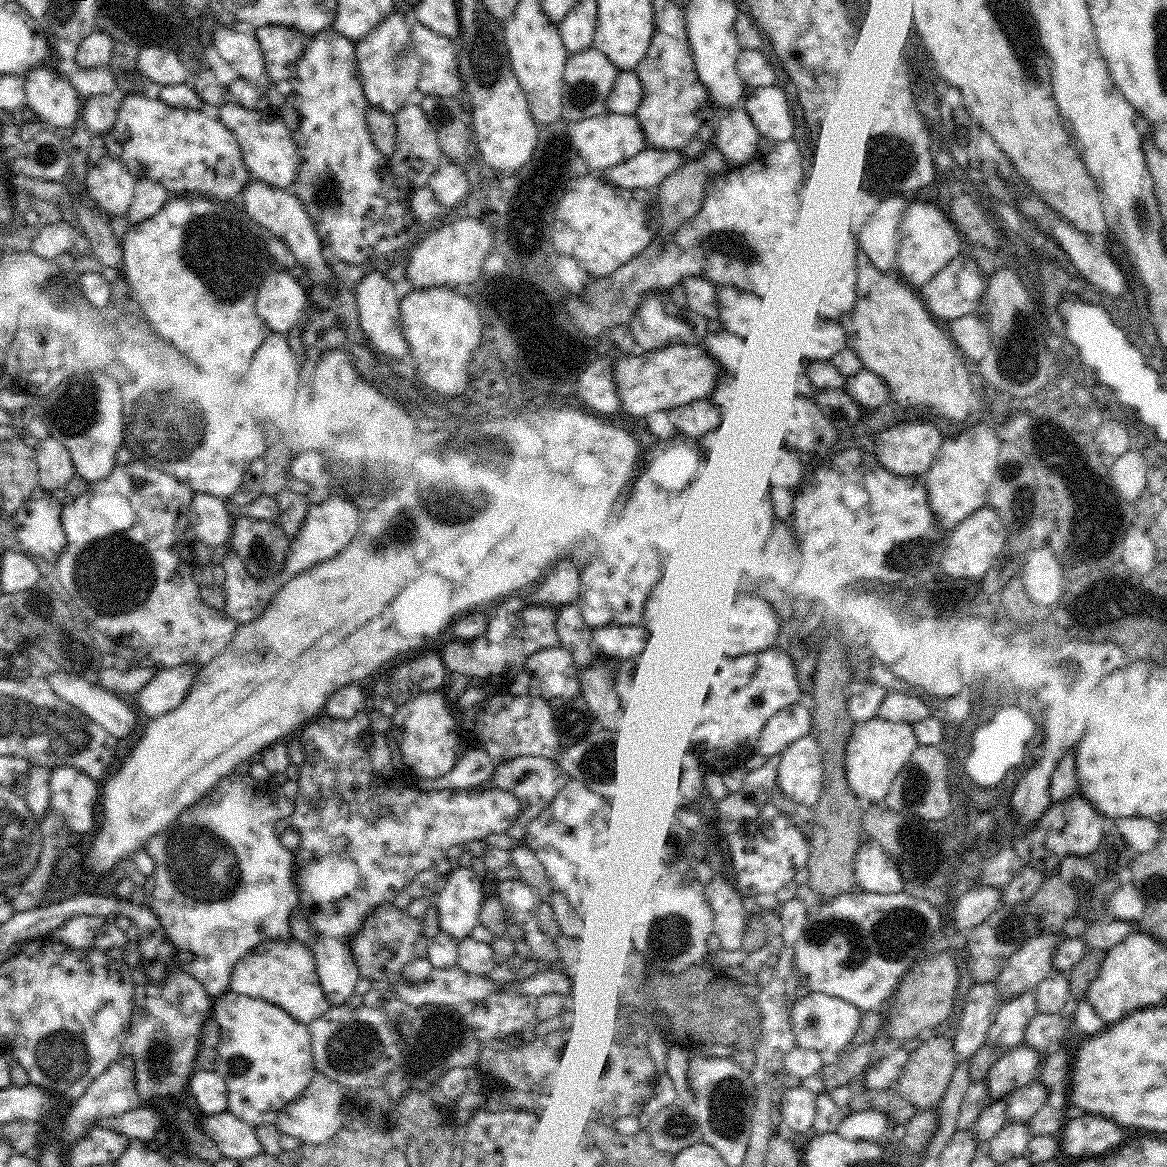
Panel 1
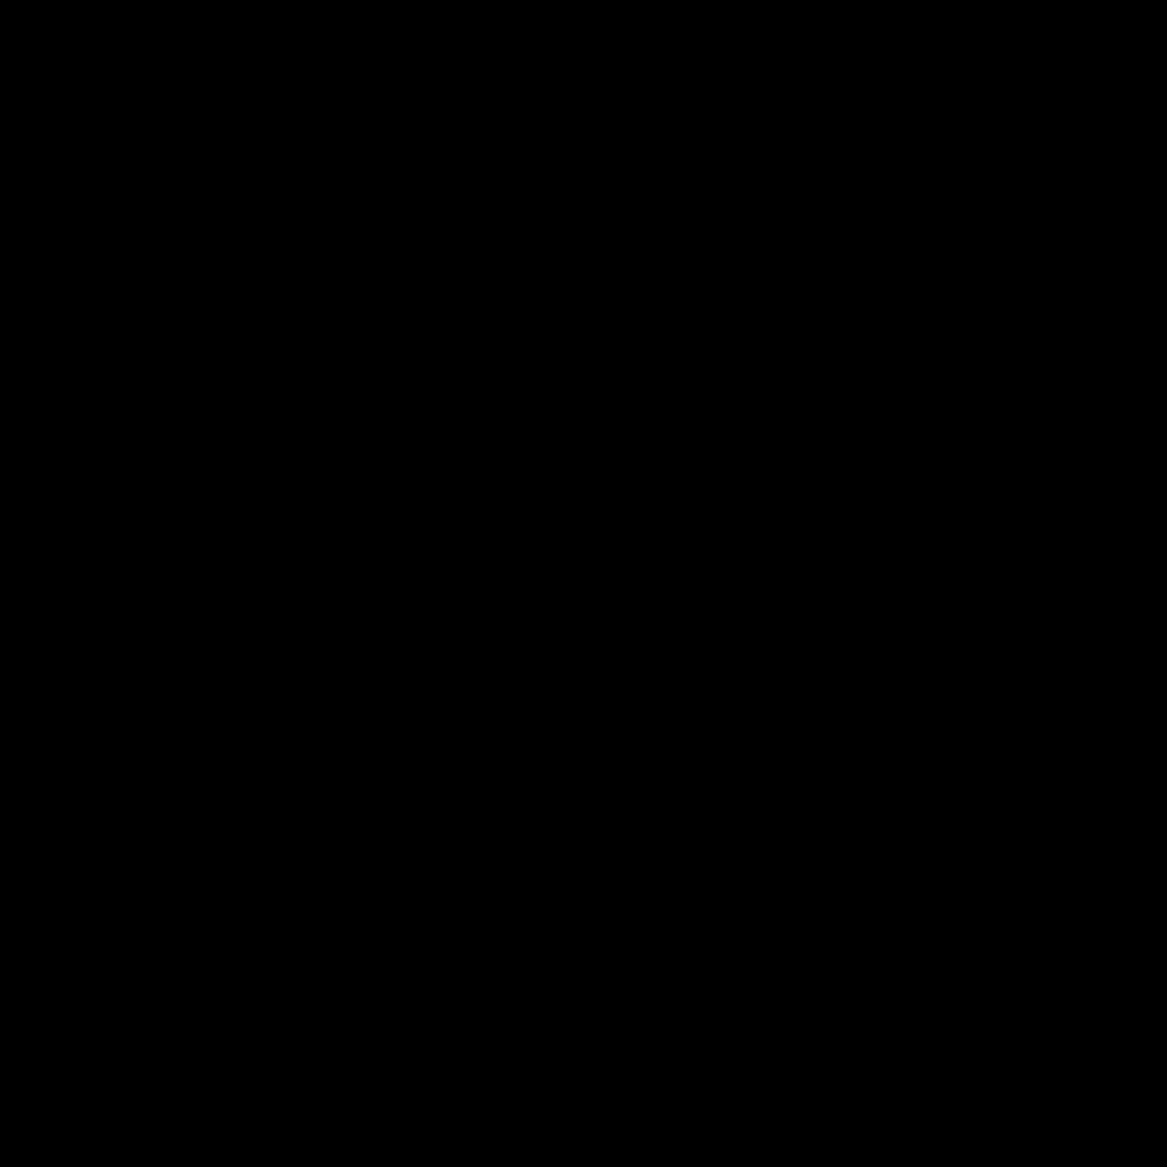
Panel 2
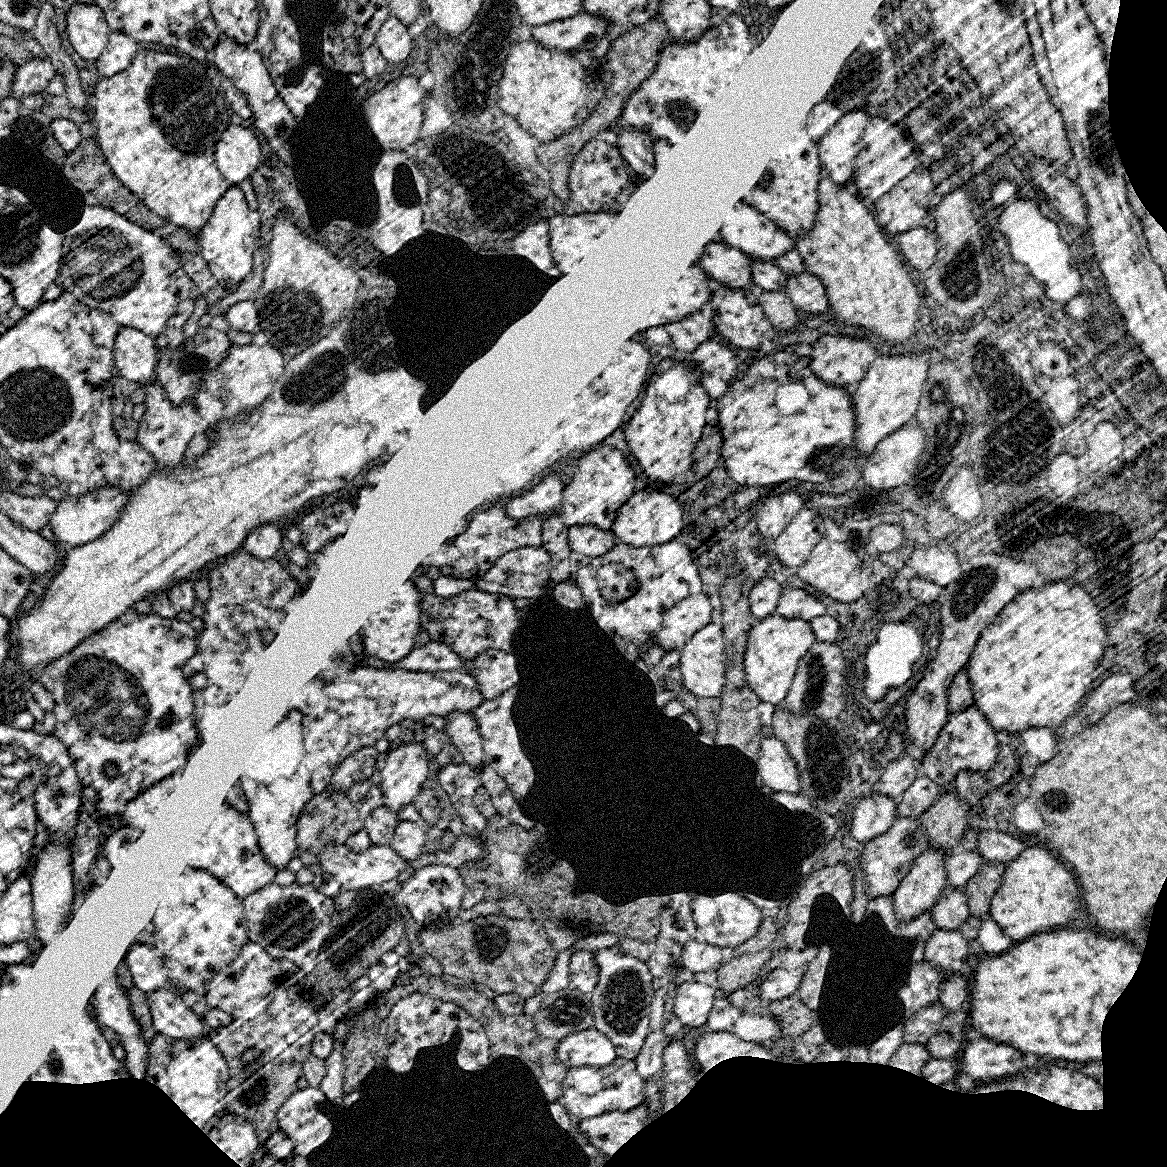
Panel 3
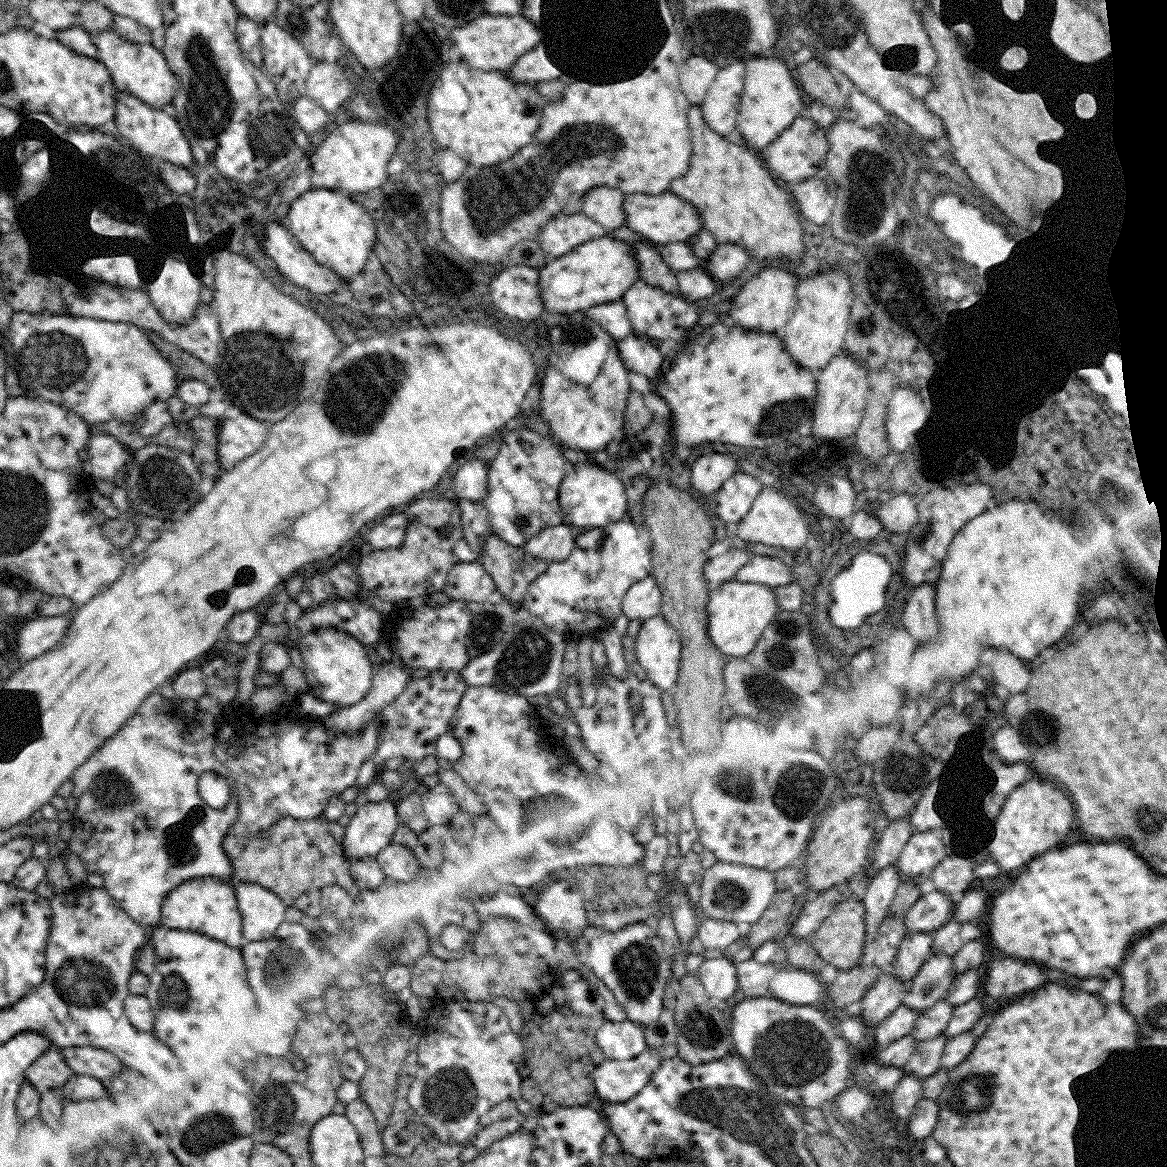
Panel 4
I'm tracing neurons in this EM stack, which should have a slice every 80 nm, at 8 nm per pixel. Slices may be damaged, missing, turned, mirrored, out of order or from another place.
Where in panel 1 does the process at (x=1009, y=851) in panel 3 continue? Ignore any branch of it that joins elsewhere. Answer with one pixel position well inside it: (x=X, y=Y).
(x=1098, y=936)

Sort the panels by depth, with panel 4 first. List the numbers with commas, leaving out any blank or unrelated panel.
4, 1, 3

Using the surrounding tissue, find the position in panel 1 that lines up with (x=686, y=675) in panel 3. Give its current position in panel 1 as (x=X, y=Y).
(x=783, y=784)

